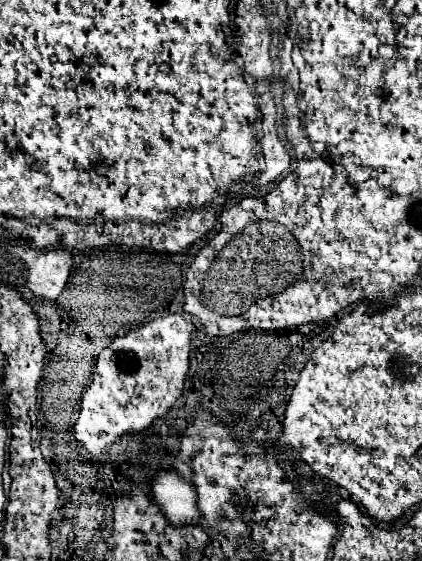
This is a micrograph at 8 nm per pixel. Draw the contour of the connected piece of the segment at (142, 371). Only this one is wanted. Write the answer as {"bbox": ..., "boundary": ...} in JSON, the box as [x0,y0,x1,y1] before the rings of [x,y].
{"bbox":[74,314,194,454],"boundary":[[[178,314],[140,324],[106,346],[96,360],[94,378],[82,398],[82,412],[74,426],[78,442],[92,454],[104,452],[124,434],[144,432],[180,398],[190,366],[190,334],[194,326]]]}

